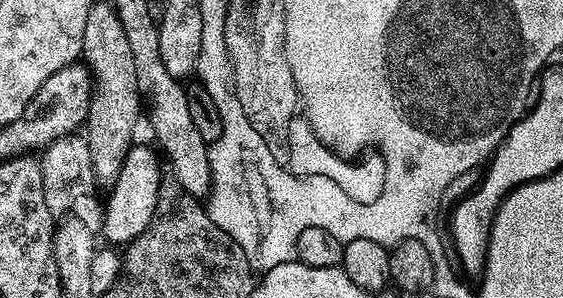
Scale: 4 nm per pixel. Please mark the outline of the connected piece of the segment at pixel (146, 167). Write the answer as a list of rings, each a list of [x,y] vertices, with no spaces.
[[[132,146],[125,157],[125,165],[121,165],[121,173],[115,179],[115,186],[110,188],[111,197],[107,203],[107,212],[103,215],[103,235],[108,244],[130,243],[132,239],[145,233],[149,221],[155,216],[155,207],[159,204],[159,189],[165,182],[165,176],[159,168],[160,152],[154,146],[151,147]]]

